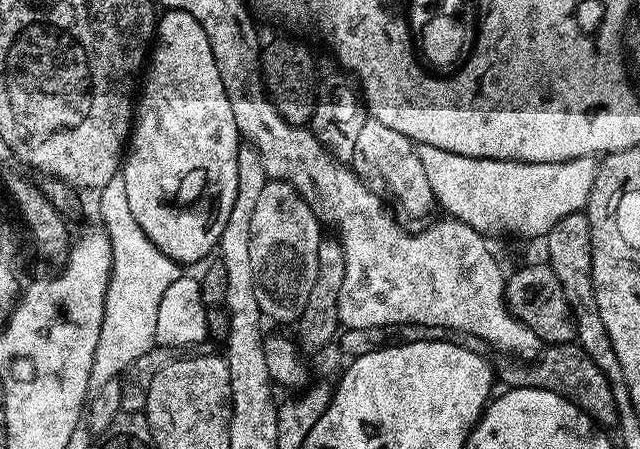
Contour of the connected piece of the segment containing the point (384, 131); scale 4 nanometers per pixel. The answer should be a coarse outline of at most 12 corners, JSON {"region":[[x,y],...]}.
{"region":[[368,118],[349,167],[411,212],[432,203],[415,141]]}

